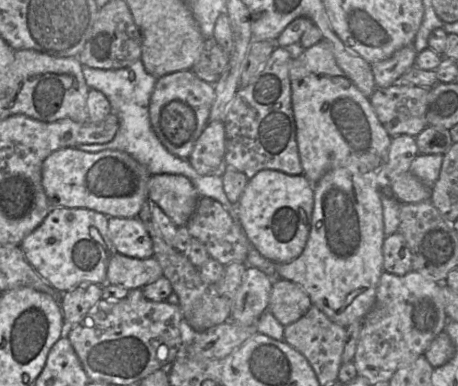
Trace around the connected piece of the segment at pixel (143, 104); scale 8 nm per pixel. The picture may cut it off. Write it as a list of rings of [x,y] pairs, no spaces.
[[[140,59],[130,66],[120,69],[98,69],[82,66],[82,73],[87,86],[90,89],[101,91],[109,100],[112,108],[111,113],[115,113],[119,119],[119,129],[115,137],[108,143],[79,144],[75,146],[76,148],[86,152],[123,151],[142,164],[150,174],[184,175],[192,182],[200,197],[209,197],[220,202],[235,223],[241,226],[237,215],[237,205],[232,204],[224,192],[221,173],[209,175],[197,173],[188,159],[170,153],[156,136],[150,123],[149,102],[157,79],[146,72]]]

